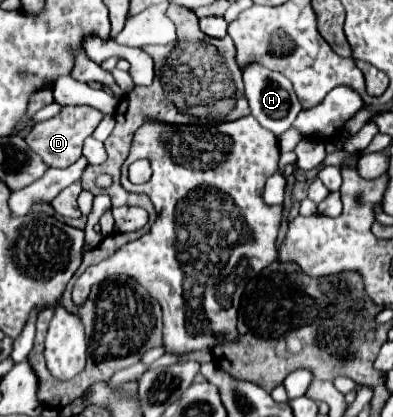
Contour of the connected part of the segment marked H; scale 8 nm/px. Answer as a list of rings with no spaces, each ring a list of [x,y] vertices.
[[[247,64],[243,68],[243,82],[245,82],[245,98],[249,102],[251,114],[257,118],[257,122],[263,128],[271,130],[275,136],[281,136],[285,130],[289,130],[293,120],[301,112],[301,104],[293,90],[293,84],[281,72],[267,70],[261,64]]]

